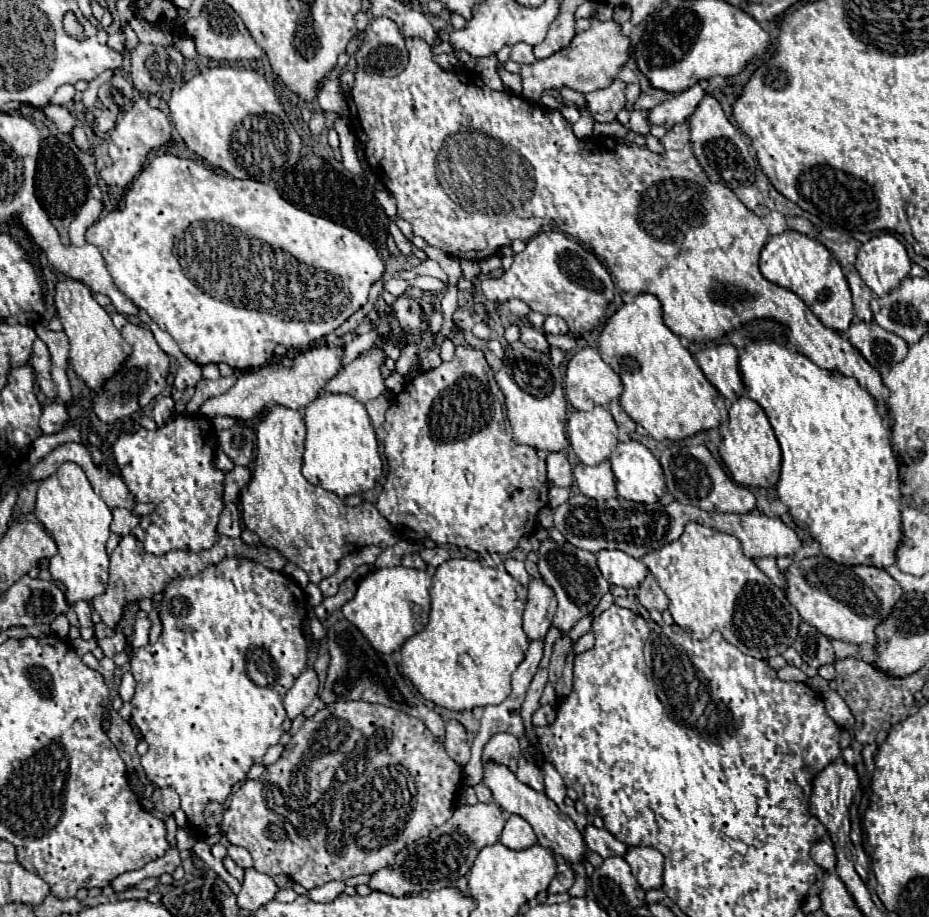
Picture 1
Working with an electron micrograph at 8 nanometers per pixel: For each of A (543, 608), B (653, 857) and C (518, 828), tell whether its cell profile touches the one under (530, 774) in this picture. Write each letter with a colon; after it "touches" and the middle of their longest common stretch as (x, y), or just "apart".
A: apart
B: apart
C: apart

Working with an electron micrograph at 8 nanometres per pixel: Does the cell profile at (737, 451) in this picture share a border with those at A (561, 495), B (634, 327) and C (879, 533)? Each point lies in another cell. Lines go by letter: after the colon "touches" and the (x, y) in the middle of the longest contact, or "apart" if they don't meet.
A: apart
B: touches (728, 416)
C: touches (774, 434)

